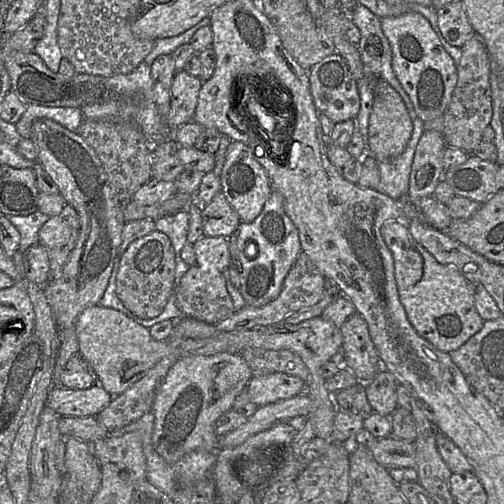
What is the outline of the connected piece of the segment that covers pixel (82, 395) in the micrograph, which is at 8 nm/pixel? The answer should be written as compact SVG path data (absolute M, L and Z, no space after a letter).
M99 383L90 388L74 390L54 384L50 389L46 406L61 417L97 416L111 402L113 396Z

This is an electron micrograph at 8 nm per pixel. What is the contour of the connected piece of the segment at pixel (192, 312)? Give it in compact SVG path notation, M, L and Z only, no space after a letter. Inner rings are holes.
M193 265L180 279L177 306L183 316L217 324L234 311L225 278L219 271L203 271Z

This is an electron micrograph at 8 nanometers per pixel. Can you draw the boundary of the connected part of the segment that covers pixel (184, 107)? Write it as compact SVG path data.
M185 70L176 72L171 84L170 109L165 124L170 129L192 121L202 87L200 77L194 77Z

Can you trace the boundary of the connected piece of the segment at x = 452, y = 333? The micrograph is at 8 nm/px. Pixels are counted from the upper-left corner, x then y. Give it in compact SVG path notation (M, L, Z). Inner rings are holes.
M386 220L380 228L380 233L392 253L399 299L413 328L419 336L440 351L449 353L458 349L484 324L474 305L473 284L465 279L456 266L439 263L421 244L416 242L408 230L406 221Z

